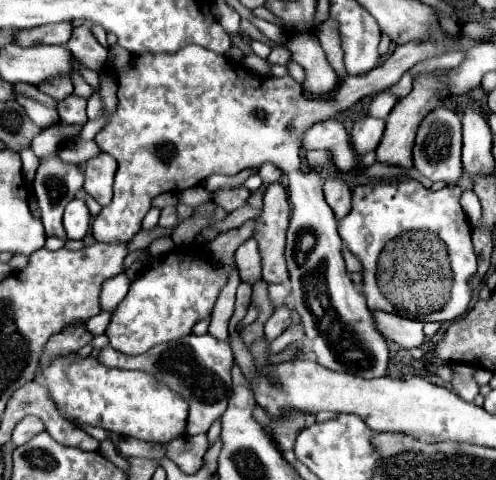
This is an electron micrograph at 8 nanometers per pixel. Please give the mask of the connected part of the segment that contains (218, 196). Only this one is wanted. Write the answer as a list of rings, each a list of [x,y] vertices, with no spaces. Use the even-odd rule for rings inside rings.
[[[244,186],[242,188],[234,188],[234,190],[220,190],[220,192],[214,192],[212,194],[214,202],[220,208],[224,208],[226,212],[234,212],[234,210],[242,208],[246,204],[248,196],[250,196],[250,192]]]

